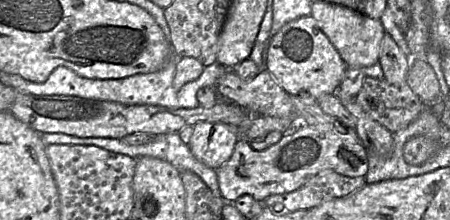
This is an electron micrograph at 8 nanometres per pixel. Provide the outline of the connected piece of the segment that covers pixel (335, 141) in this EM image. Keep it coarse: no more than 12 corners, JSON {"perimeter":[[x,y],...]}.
{"perimeter":[[297,123],[215,171],[222,198],[263,202],[325,170],[365,177],[357,136]]}

